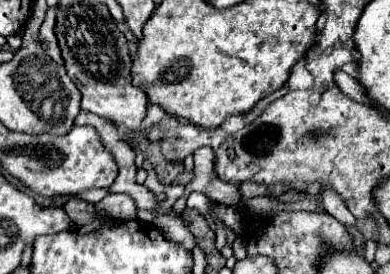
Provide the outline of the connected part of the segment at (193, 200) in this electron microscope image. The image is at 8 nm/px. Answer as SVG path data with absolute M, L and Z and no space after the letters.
M191 192L189 198L187 198L187 206L189 206L189 208L197 208L197 210L201 210L207 218L211 218L211 216L207 214L207 202L209 202L209 200L207 200L207 196L205 196L203 192Z

